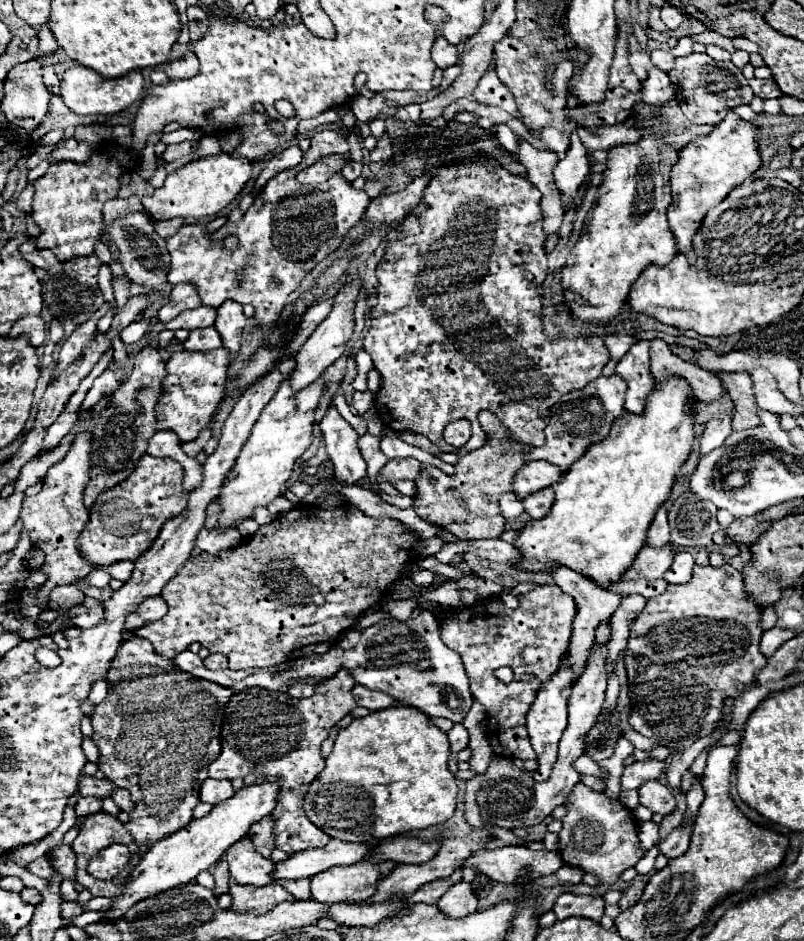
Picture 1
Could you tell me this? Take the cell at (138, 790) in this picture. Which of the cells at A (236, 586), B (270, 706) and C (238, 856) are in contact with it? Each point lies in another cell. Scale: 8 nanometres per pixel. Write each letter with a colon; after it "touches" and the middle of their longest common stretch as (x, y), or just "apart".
A: touches (153, 646)
B: touches (220, 734)
C: apart

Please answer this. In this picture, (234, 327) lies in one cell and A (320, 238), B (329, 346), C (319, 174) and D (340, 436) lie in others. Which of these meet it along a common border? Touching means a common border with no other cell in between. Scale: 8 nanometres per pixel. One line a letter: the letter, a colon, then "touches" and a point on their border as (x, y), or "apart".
A: touches (230, 300)
B: apart
C: apart
D: apart

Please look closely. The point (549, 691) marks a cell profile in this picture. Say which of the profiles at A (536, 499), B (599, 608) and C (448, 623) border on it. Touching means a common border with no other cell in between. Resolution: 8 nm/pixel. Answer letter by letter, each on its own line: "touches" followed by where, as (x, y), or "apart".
A: apart
B: touches (572, 663)
C: touches (533, 702)

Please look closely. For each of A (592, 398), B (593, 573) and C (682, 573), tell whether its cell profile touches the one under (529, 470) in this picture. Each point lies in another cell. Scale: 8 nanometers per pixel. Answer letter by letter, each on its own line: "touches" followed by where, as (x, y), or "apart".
A: touches (550, 462)
B: touches (559, 480)
C: apart

